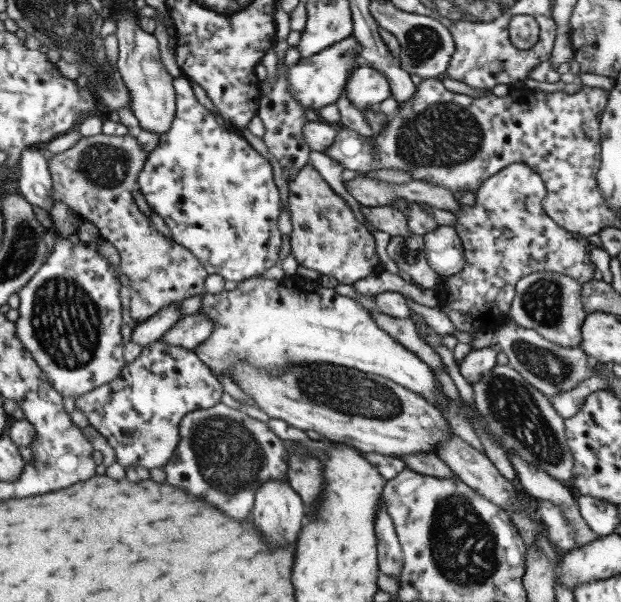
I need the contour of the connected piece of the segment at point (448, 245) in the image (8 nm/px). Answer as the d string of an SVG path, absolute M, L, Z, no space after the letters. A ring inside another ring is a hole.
M442 225L423 236L427 264L442 277L458 274L464 264L464 247L454 227Z

